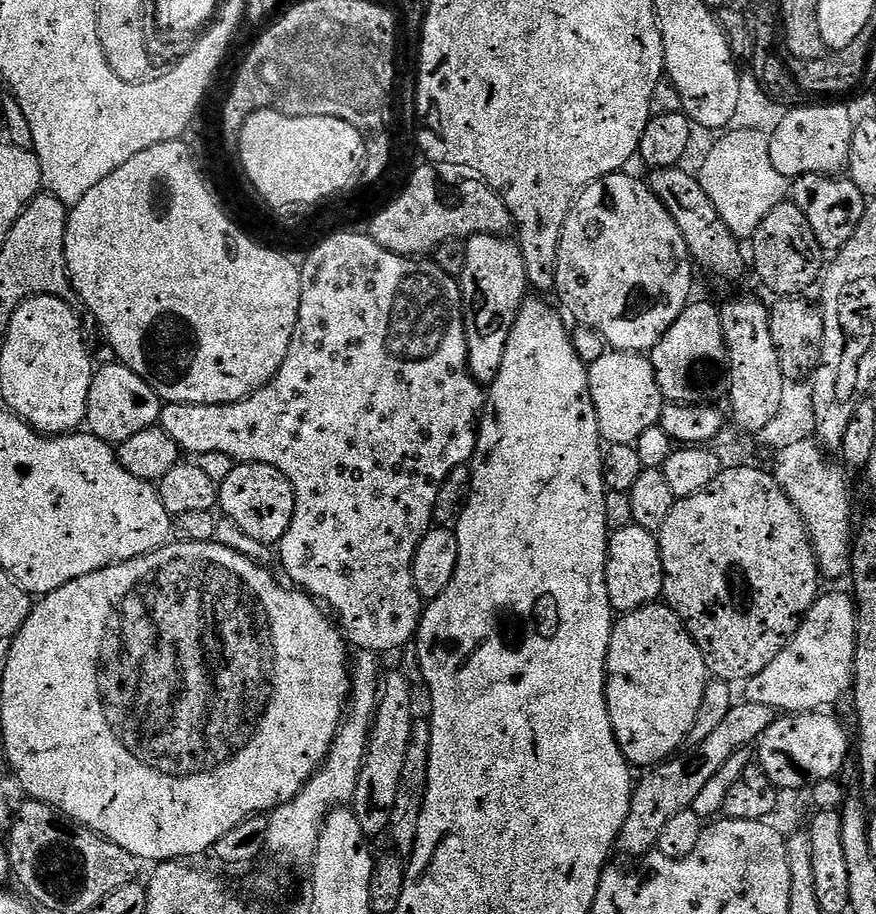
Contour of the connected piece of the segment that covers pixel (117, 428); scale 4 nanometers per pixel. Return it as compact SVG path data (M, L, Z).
M111 362L105 368L97 367L92 378L92 389L88 399L86 428L91 435L107 440L113 446L121 446L136 434L160 424L162 401L160 393L152 389L151 383L119 362Z

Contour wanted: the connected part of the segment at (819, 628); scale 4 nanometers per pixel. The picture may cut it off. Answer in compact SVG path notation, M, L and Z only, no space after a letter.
M821 595L808 615L800 622L800 629L789 640L788 644L774 658L774 662L766 665L760 673L747 681L747 699L753 705L765 704L768 708L777 708L780 714L816 714L828 710L844 695L853 691L855 674L855 650L857 645L858 608L851 599L835 600L832 596Z

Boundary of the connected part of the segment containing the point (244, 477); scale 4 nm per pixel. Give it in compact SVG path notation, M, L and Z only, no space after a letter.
M237 463L219 485L219 507L224 508L223 515L250 534L250 538L276 546L286 530L290 530L290 522L296 513L296 495L289 480L274 466Z

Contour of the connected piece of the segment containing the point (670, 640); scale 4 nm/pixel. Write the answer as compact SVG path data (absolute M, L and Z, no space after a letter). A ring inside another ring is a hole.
M657 602L654 604L647 604L644 608L635 608L633 612L623 613L612 625L612 637L610 638L610 650L608 651L608 713L612 719L612 729L616 735L618 746L623 750L624 756L628 760L629 765L635 766L637 769L652 770L657 766L671 761L672 756L679 750L683 744L689 743L689 736L692 727L695 726L699 707L702 706L703 694L706 693L706 686L710 679L708 671L708 659L704 656L704 651L696 645L696 639L688 633L688 627L685 626L680 615L677 614L673 608L668 607L667 603Z

